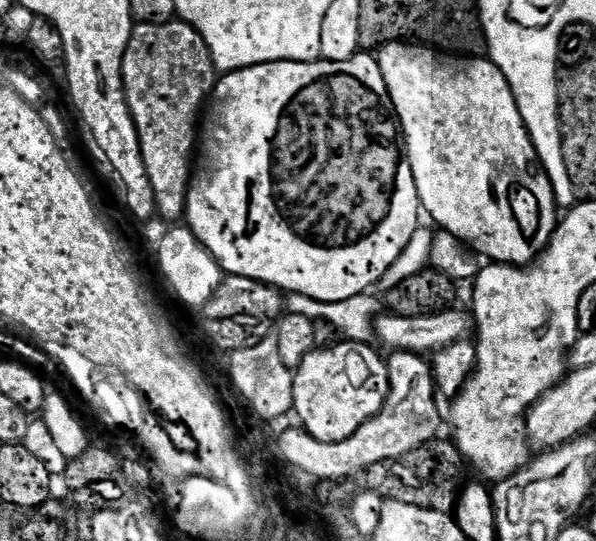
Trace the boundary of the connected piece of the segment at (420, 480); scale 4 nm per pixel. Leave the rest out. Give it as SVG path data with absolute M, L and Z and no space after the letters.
M435 440L425 442L420 448L408 452L402 458L384 460L380 464L372 464L365 472L365 489L372 494L379 494L385 501L399 502L400 504L412 504L416 508L424 508L432 512L453 515L455 513L458 496L462 493L464 483L467 481L468 463L453 441Z

